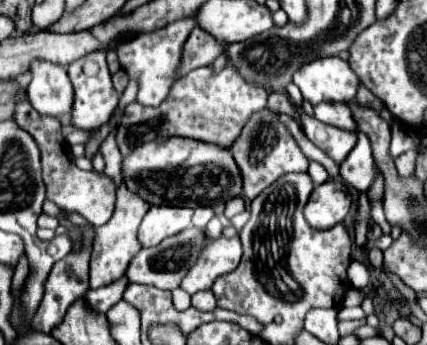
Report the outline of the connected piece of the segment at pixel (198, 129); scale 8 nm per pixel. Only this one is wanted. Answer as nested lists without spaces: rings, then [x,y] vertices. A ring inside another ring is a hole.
[[[210,65],[198,67],[174,83],[170,95],[162,101],[162,105],[144,107],[140,103],[130,103],[116,131],[116,141],[124,157],[144,141],[152,141],[154,135],[190,137],[230,149],[240,137],[240,131],[248,119],[254,113],[266,109],[266,103],[268,93],[262,87],[250,87],[232,65],[226,65],[220,73],[214,73]]]

